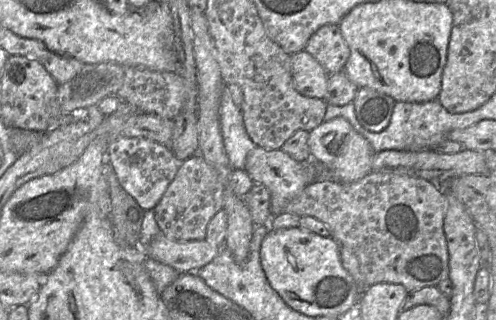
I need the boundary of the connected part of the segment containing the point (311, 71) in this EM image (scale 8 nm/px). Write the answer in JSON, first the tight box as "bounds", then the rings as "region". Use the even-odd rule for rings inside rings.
{"bounds":[290,49,330,100],"region":[[[304,49],[290,56],[291,74],[295,89],[304,96],[324,100],[330,75]]]}

